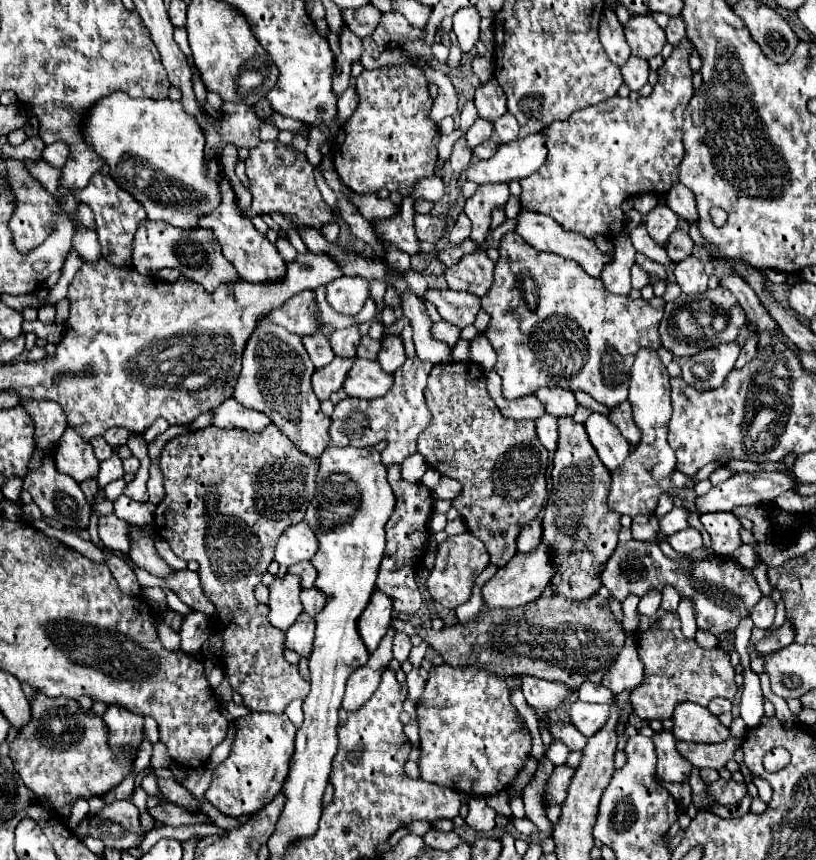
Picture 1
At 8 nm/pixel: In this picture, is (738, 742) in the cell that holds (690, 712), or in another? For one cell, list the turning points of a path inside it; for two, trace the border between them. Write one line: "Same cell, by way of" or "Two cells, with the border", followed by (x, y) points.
Two cells, with the border (678, 742), (684, 741), (695, 743), (718, 743), (719, 741), (726, 741), (730, 737), (730, 734)

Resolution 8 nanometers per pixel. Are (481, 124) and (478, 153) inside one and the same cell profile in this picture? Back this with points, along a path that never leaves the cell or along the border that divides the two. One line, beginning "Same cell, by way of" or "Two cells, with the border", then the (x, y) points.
Two cells, with the border (472, 148), (476, 147), (477, 145), (480, 145), (482, 142), (493, 139)

